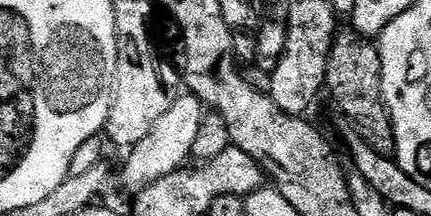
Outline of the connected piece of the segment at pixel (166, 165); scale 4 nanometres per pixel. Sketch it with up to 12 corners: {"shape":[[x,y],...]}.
{"shape":[[192,94],[128,149],[121,180],[140,190],[190,159],[203,115]]}

